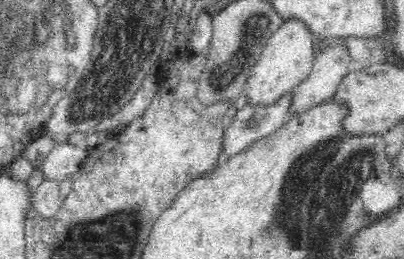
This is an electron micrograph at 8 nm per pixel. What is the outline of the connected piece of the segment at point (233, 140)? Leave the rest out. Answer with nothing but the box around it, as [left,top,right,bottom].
[222,94,291,158]

